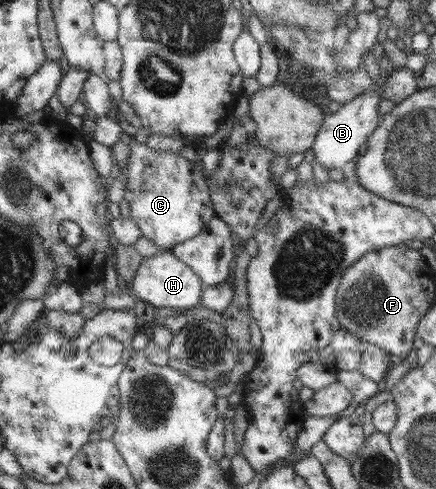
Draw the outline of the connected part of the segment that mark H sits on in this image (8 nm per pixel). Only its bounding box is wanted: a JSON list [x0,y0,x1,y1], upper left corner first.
[128,251,204,310]

